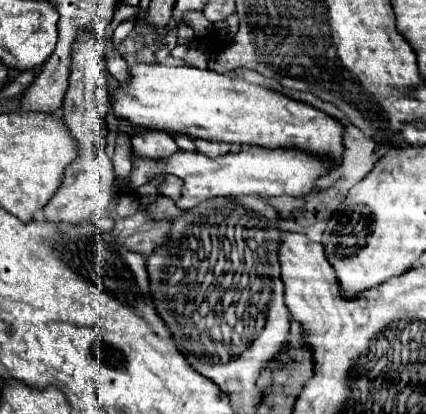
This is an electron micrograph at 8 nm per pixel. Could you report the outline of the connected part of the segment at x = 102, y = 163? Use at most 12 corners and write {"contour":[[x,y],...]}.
{"contour":[[96,35],[72,45],[64,125],[78,143],[48,221],[104,211],[114,169],[104,153],[106,64]]}

